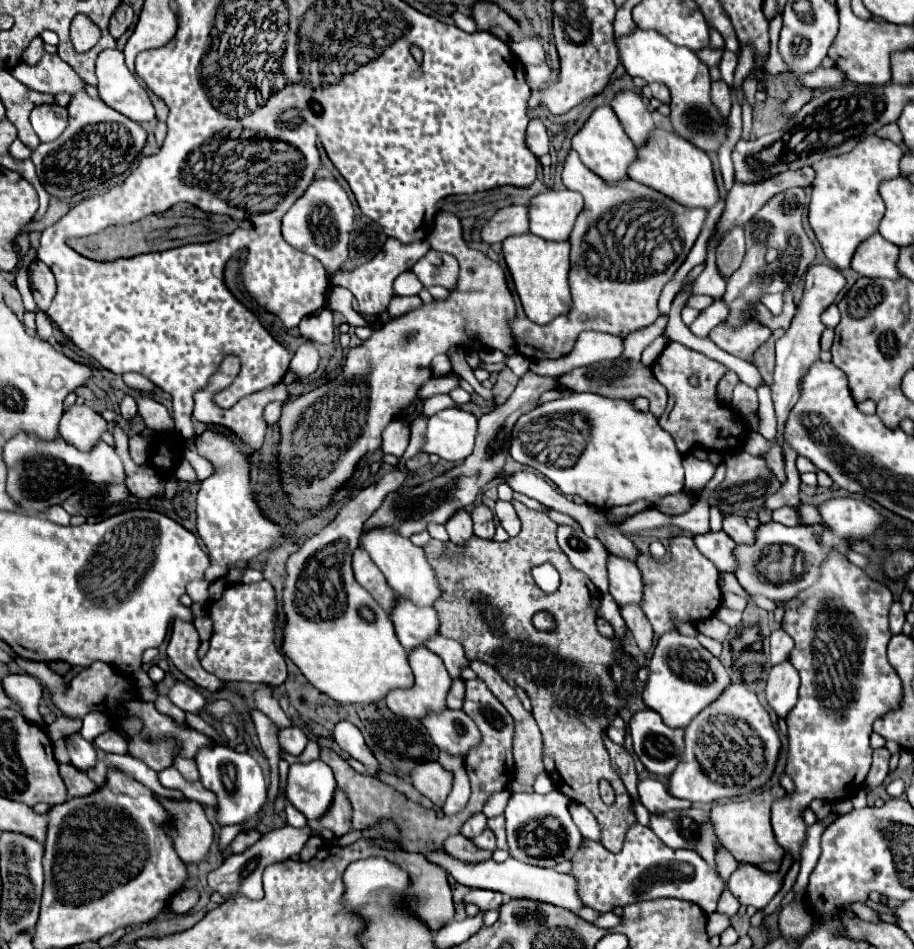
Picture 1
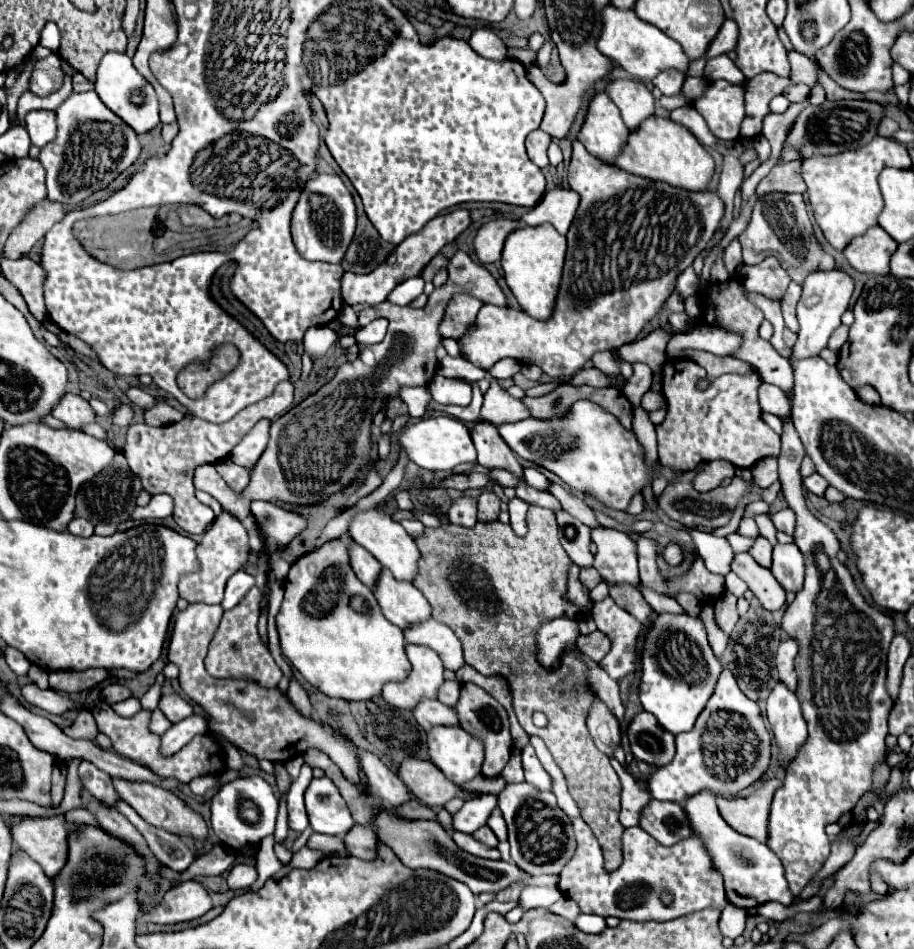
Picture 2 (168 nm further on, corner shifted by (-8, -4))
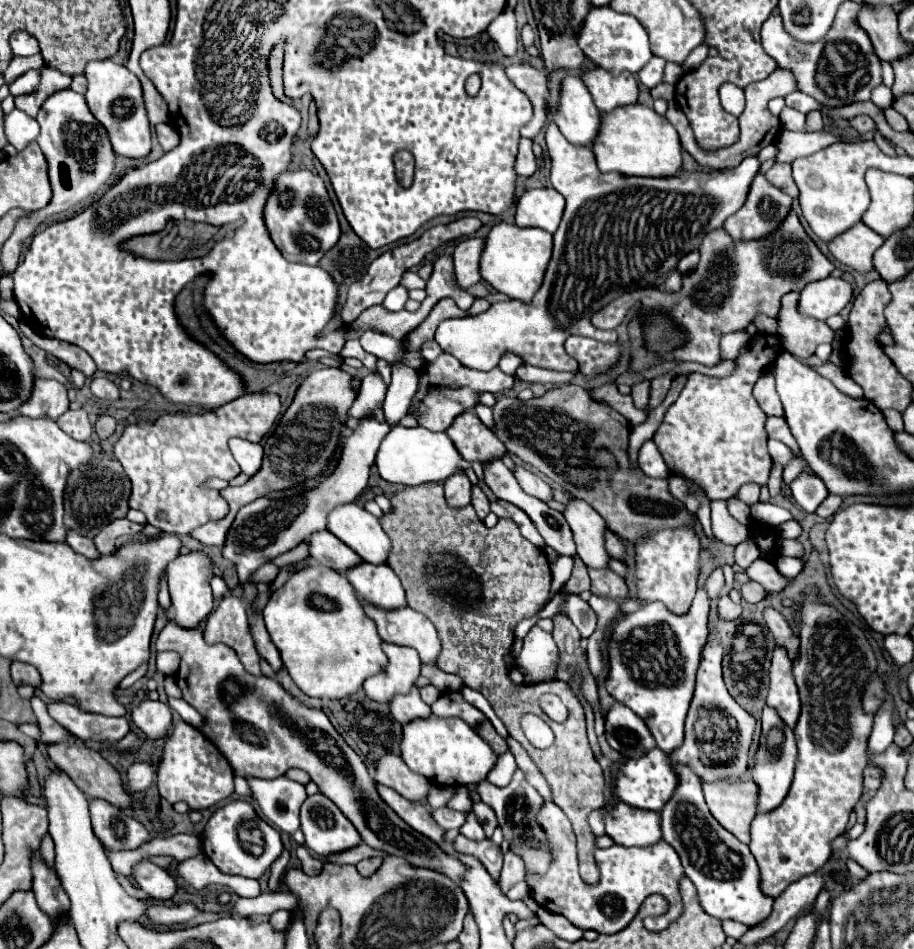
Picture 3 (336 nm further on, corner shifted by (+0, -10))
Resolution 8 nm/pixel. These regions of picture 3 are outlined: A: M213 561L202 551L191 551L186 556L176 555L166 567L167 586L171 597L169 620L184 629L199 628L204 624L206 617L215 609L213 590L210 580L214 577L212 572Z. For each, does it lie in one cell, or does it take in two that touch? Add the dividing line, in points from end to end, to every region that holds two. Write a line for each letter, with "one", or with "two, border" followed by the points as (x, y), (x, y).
A: one

